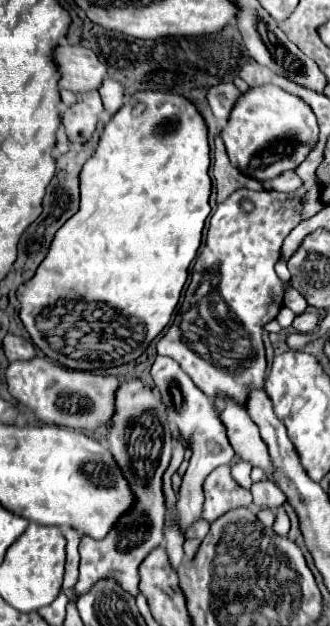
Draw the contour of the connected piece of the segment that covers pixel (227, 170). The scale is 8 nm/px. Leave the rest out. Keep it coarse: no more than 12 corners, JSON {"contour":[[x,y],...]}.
{"contour":[[215,139],[213,177],[217,201],[233,189],[261,191],[261,183],[229,163],[225,145]]}

